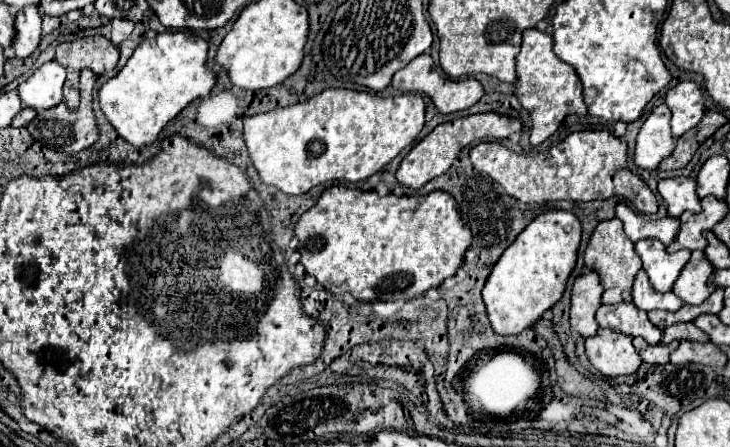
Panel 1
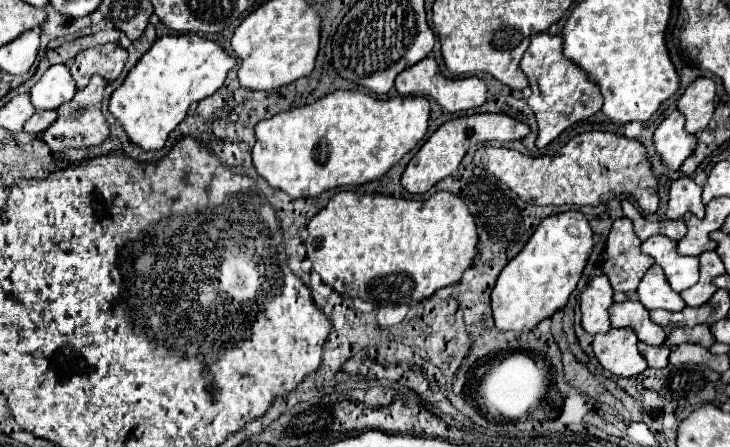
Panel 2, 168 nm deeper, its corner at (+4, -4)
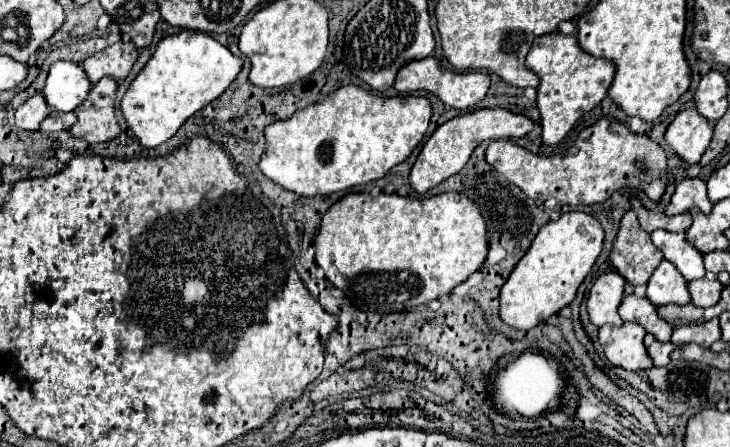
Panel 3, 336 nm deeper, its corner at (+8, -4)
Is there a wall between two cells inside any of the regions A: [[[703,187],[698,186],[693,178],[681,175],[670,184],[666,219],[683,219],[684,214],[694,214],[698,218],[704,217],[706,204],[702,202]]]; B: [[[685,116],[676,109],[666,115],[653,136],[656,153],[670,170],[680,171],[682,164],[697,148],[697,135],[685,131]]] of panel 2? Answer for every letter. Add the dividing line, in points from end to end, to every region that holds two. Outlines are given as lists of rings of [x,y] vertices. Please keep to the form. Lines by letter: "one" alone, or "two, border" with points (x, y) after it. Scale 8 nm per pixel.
A: one
B: one

